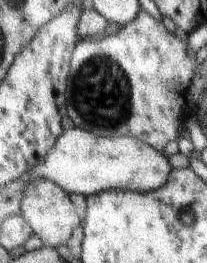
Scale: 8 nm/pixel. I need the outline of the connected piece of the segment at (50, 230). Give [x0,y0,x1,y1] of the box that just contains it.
[22,179,83,247]

